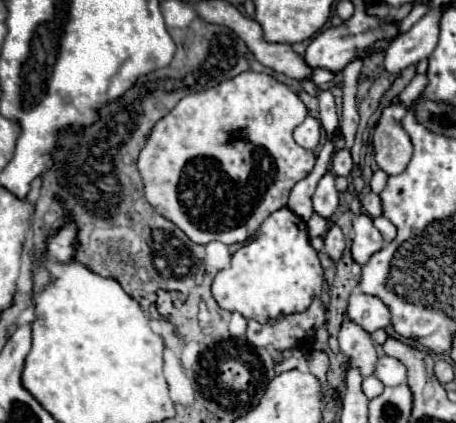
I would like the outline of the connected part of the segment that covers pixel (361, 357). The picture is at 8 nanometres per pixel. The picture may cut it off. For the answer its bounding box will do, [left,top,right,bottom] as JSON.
[339,318,377,376]

